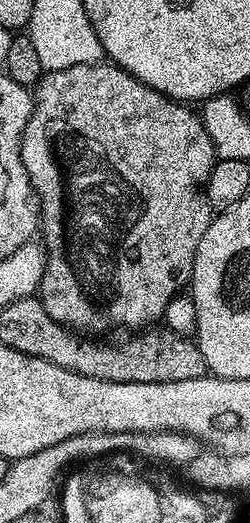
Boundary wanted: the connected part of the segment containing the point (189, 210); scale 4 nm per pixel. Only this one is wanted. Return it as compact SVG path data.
M80 63L76 67L64 67L60 71L43 72L32 96L34 110L22 132L21 150L30 188L36 194L36 205L40 210L40 233L41 236L46 236L46 266L37 292L42 306L54 321L79 335L110 333L113 329L142 331L161 322L169 301L189 286L196 247L200 247L200 239L204 239L204 231L208 231L212 220L212 210L204 186L214 166L216 154L201 116L195 110L193 113L189 104L165 97L160 91L140 83L131 73L125 73L113 63Z

